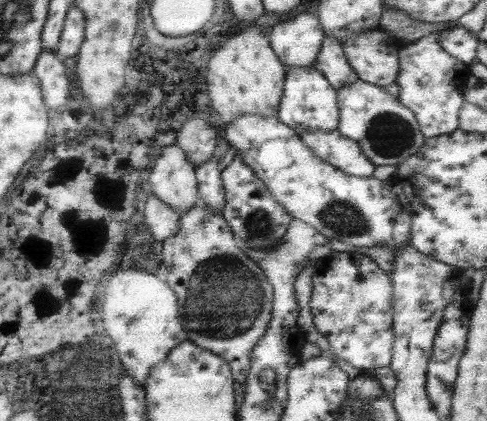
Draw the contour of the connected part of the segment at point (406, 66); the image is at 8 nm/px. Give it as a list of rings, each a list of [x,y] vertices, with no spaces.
[[[433,32],[411,41],[399,50],[398,98],[415,113],[419,130],[426,138],[449,134],[459,128],[459,111],[465,104],[463,87],[470,75],[470,68],[449,55],[441,45],[441,32]]]

